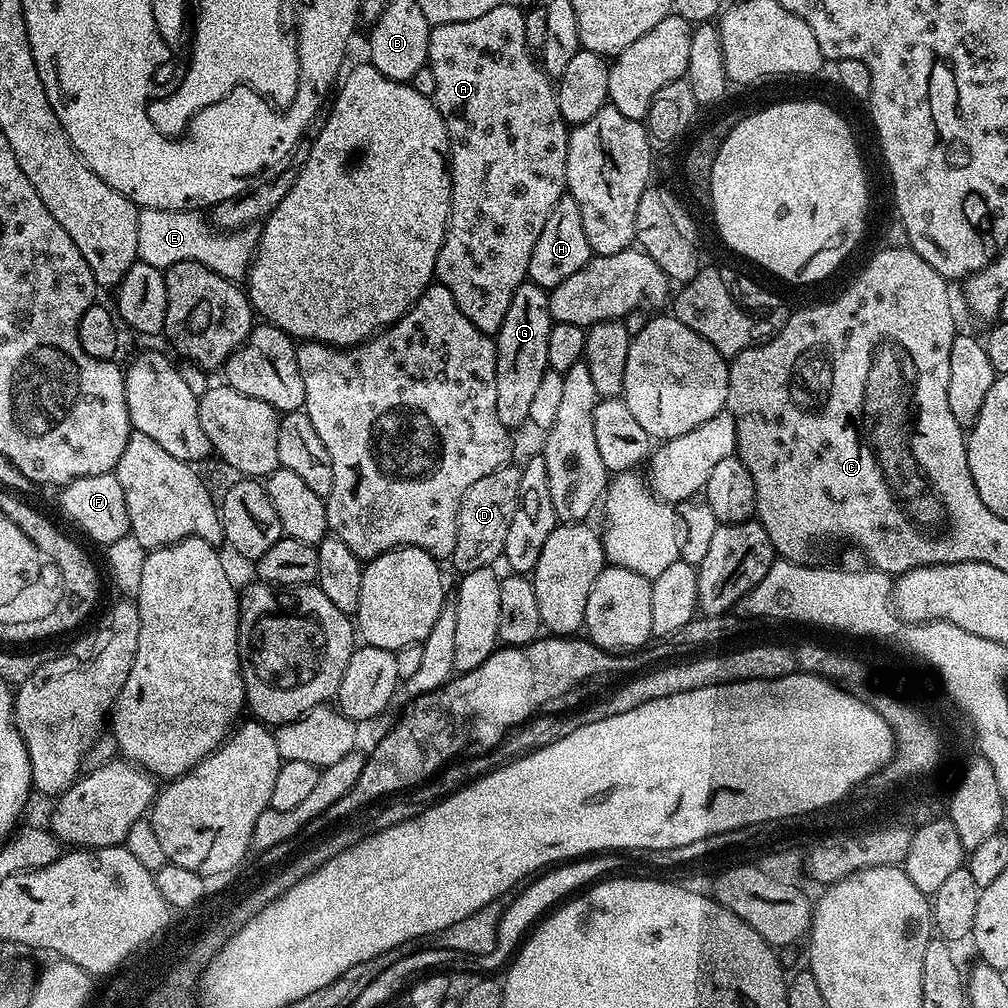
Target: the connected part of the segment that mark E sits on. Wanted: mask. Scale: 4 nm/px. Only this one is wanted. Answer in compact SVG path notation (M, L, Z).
M142 208L138 211L138 260L161 270L174 266L174 262L198 262L222 278L240 282L248 275L252 257L256 254L256 243L260 241L255 227L237 228L235 232L222 232L204 220L199 211L154 210Z

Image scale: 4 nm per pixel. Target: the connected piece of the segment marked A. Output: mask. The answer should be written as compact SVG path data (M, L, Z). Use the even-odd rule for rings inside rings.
M502 2L494 6L494 10L482 14L482 18L435 25L430 34L426 65L430 70L434 70L434 86L436 87L434 103L442 114L442 122L448 131L452 170L452 201L448 215L448 229L444 235L442 250L438 250L435 279L442 286L446 286L450 294L454 294L454 302L458 302L458 310L462 310L462 314L466 314L466 318L470 318L470 322L474 322L478 330L489 334L500 331L502 318L506 318L506 310L510 310L510 298L514 298L514 290L518 290L518 286L528 280L530 254L538 242L538 234L542 234L542 226L546 226L546 218L550 218L550 210L554 210L554 206L566 195L566 150L570 128L564 123L562 114L558 110L553 81L544 73L533 49L528 47L524 18L523 11L519 12L514 5Z

